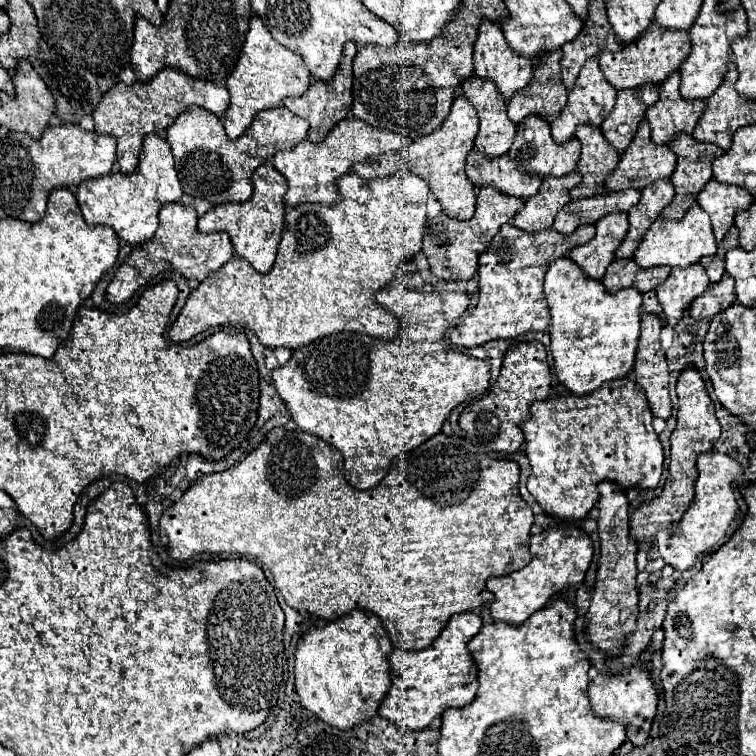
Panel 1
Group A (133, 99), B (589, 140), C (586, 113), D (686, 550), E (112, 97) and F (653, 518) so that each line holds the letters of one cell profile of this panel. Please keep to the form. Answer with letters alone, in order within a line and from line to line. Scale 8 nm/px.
A E
B
C
D
F

